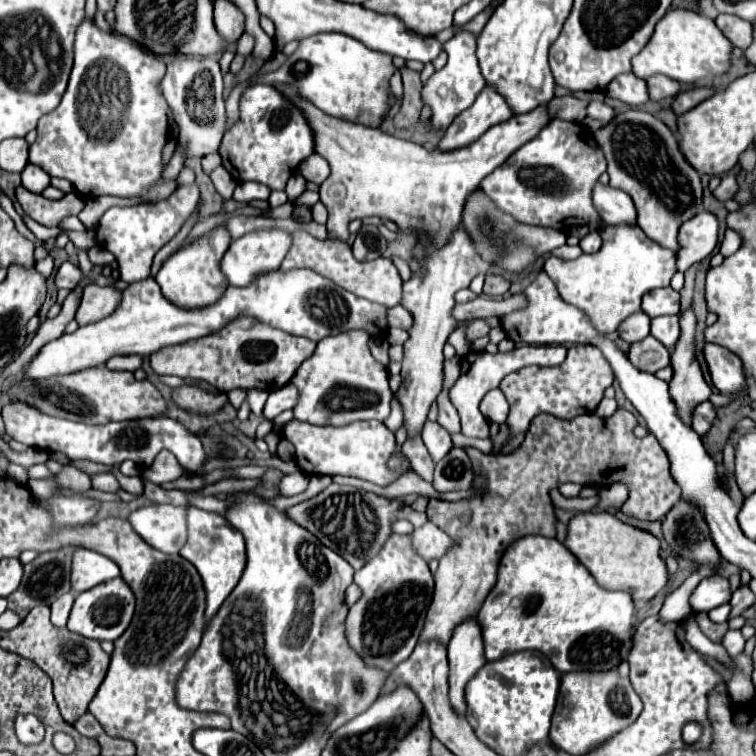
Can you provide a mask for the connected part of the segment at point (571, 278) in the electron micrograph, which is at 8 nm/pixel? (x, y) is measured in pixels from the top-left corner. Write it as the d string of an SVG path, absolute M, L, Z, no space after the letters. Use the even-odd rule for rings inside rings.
M602 227L600 235L602 247L598 253L580 255L574 261L550 255L544 263L544 271L556 283L558 293L566 303L582 309L600 333L612 333L628 315L640 309L644 293L670 285L670 279L676 273L676 253L650 241L640 227Z

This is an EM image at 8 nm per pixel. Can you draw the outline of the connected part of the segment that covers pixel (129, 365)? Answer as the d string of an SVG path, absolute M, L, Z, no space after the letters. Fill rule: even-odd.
M128 355L128 357L112 357L108 363L108 369L114 371L136 371L138 367L142 367L142 357L138 355Z

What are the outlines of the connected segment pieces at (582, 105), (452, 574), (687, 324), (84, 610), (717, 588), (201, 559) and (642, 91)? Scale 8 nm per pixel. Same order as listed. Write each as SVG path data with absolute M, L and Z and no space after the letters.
M564 95L564 97L554 97L548 103L548 109L550 109L552 117L560 117L560 119L566 119L566 121L580 123L586 117L588 103L590 101L586 101L586 99L576 99L572 95Z
M618 407L612 417L598 417L596 413L590 415L578 415L574 419L558 419L554 415L538 415L528 427L528 435L520 449L516 449L510 455L486 455L474 447L466 447L466 453L474 465L474 489L476 495L462 499L462 501L444 501L444 499L430 499L428 503L428 519L438 525L444 533L454 537L454 545L450 547L450 553L440 559L440 567L434 573L436 589L434 597L426 615L426 625L422 627L420 641L438 641L444 647L448 645L454 629L462 625L462 621L468 621L468 617L476 617L480 611L486 595L490 593L492 585L496 583L498 573L498 561L504 553L504 549L520 539L522 535L542 535L542 537L556 537L556 515L550 501L550 489L558 487L560 483L580 483L580 485L596 485L604 487L604 475L608 483L624 483L628 487L628 499L620 507L620 511L628 517L636 517L642 521L660 521L668 509L680 499L678 485L674 485L674 479L670 477L670 485L650 485L664 481L670 473L670 461L666 457L666 451L660 447L658 439L654 435L646 435L644 439L638 439L634 435L634 427L638 425L638 419Z
M692 309L680 315L680 341L672 353L672 369L674 375L670 379L670 397L674 397L674 405L678 405L678 417L692 425L694 407L706 401L712 395L710 385L704 381L702 369L694 357L694 327L696 317Z
M116 577L114 581L96 585L94 589L88 589L86 593L80 593L76 597L68 619L68 629L80 633L82 637L90 637L98 641L116 641L130 625L132 615L134 615L134 593L124 583L122 577Z
M722 575L702 579L690 595L690 605L694 613L708 613L726 601L730 601L730 583Z
M190 507L188 513L188 541L182 547L180 555L188 559L200 573L206 589L206 617L212 619L224 599L230 595L230 591L236 587L236 583L242 577L244 565L246 565L246 549L244 549L244 537L240 531L232 529L228 521L212 511L202 511L196 507Z
M622 73L622 75L614 77L614 81L610 81L610 85L606 87L606 95L620 99L620 101L634 105L634 107L648 101L646 81L642 81L634 73Z

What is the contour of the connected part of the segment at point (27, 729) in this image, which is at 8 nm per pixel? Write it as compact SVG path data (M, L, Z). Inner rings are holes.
M20 715L16 719L16 735L20 743L40 743L44 739L44 725L36 715Z

